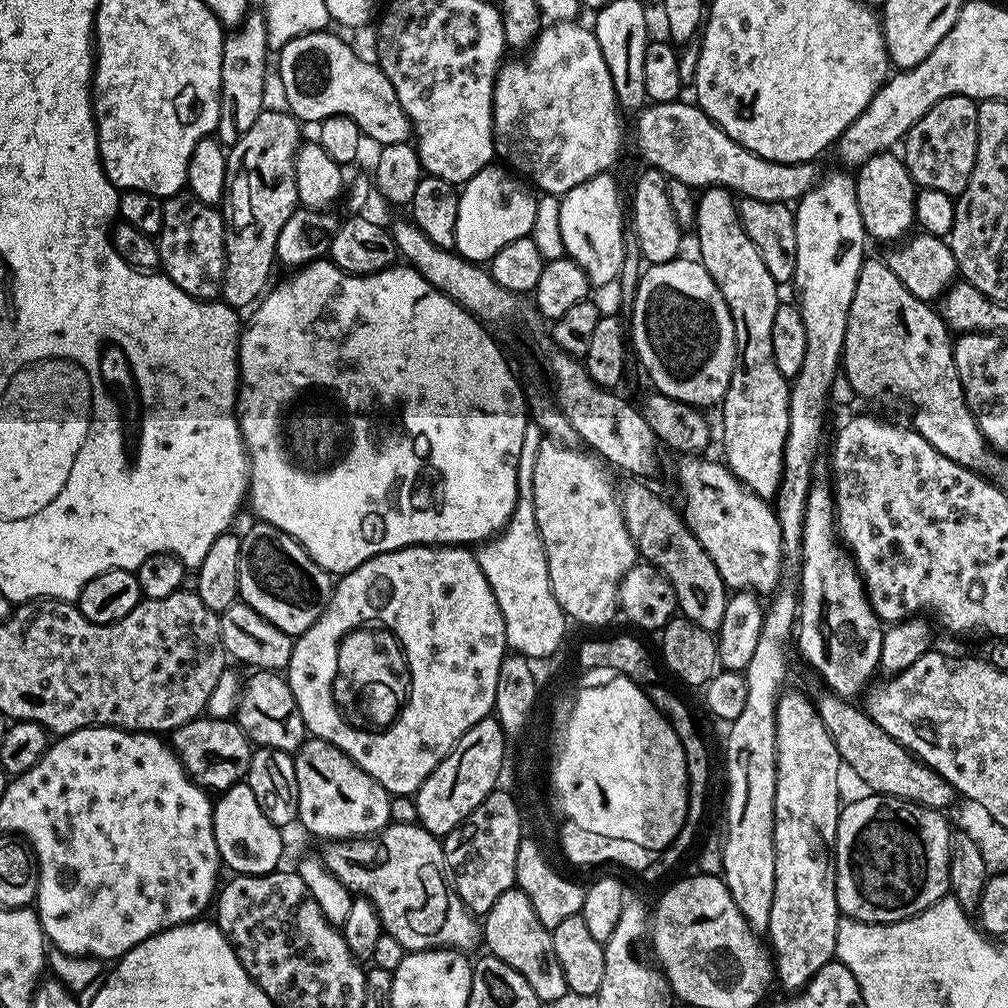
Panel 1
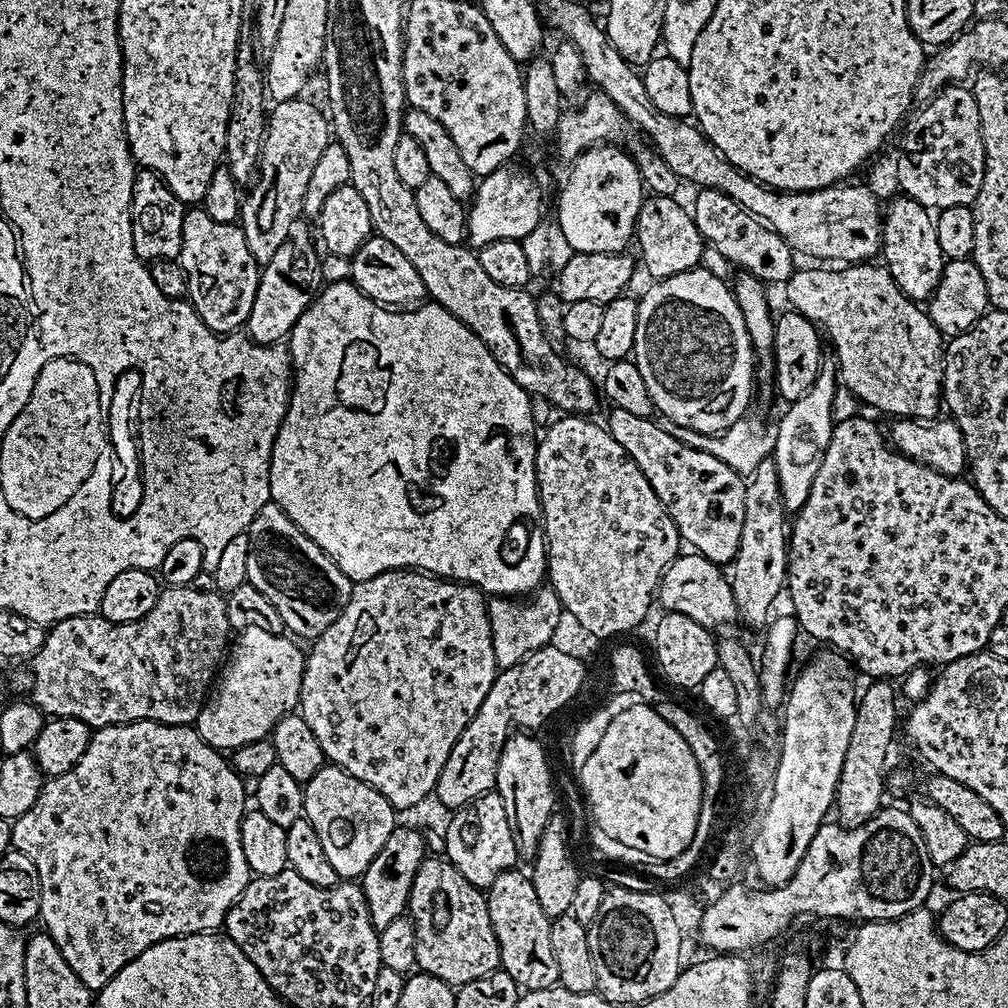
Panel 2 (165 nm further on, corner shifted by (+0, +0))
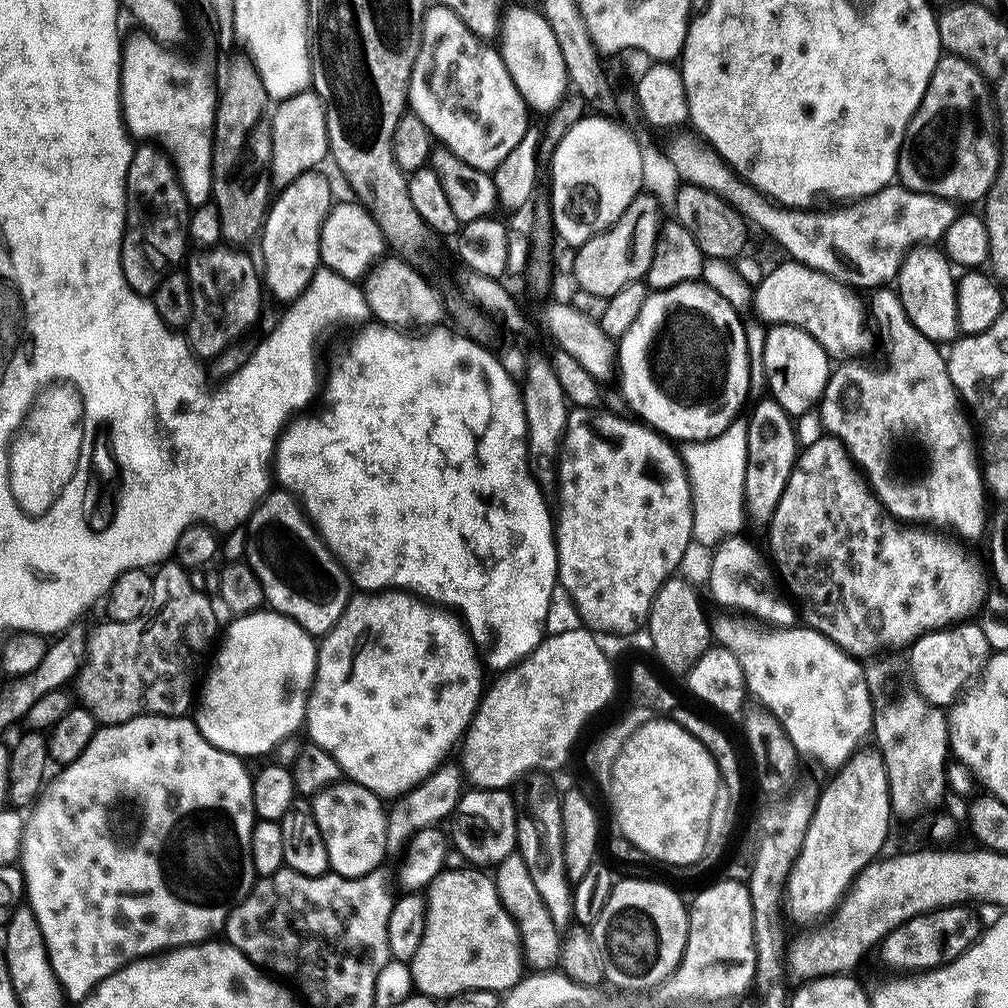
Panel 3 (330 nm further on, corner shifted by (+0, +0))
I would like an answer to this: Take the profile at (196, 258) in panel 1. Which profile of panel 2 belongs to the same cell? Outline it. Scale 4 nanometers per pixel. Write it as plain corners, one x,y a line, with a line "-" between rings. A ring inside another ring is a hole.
189,207
182,222
178,263
186,278
186,299
211,332
232,334
247,325
262,268
246,246
243,228
214,222
203,207

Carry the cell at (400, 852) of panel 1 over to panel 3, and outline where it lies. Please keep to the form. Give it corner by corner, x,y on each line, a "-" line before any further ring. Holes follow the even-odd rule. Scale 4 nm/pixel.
445,867
428,885
422,942
410,961
415,991
440,1002
470,990
503,994
522,975
520,932
502,906
495,879
487,871
463,867

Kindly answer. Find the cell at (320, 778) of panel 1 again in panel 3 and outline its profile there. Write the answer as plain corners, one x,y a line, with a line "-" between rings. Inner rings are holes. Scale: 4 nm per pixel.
337,782
311,797
310,811
322,830
326,842
329,869
338,876
365,876
377,871
390,845
388,813
381,797
366,790
366,786
351,782

